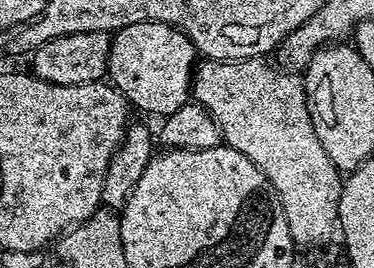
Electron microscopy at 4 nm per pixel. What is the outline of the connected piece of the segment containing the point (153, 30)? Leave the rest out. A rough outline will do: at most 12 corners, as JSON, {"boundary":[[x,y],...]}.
{"boundary":[[145,20],[113,33],[106,71],[127,104],[191,103],[194,44]]}

